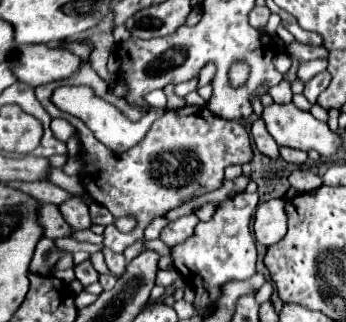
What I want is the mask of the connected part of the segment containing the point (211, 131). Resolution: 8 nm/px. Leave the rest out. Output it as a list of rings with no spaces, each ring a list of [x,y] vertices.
[[[64,40],[62,46],[74,54],[82,54],[82,68],[78,72],[74,72],[68,80],[42,84],[42,106],[52,118],[56,118],[56,116],[66,118],[80,132],[82,154],[86,160],[86,168],[82,170],[80,178],[84,182],[86,192],[98,204],[106,206],[114,214],[114,218],[134,216],[138,220],[138,226],[130,234],[118,232],[118,228],[114,225],[107,226],[104,230],[106,248],[110,248],[114,252],[124,252],[126,246],[134,244],[136,240],[140,240],[144,236],[146,226],[154,218],[166,216],[170,210],[178,208],[180,204],[184,204],[186,200],[190,200],[194,196],[220,188],[224,182],[224,168],[228,164],[244,164],[252,158],[250,136],[242,122],[218,118],[208,108],[196,108],[196,106],[186,106],[180,110],[166,110],[166,114],[150,126],[150,130],[142,142],[138,142],[130,150],[122,152],[122,156],[114,154],[108,146],[104,146],[102,142],[98,142],[94,138],[92,130],[84,122],[80,122],[72,114],[68,116],[66,112],[62,112],[54,106],[54,102],[52,102],[54,88],[58,88],[62,84],[90,86],[96,94],[100,94],[100,98],[114,100],[114,106],[118,110],[122,110],[122,114],[126,114],[126,118],[138,120],[138,116],[142,116],[142,112],[136,110],[134,106],[130,106],[124,98],[118,98],[108,90],[106,82],[90,66],[90,46],[88,44],[76,46],[74,40]]]

